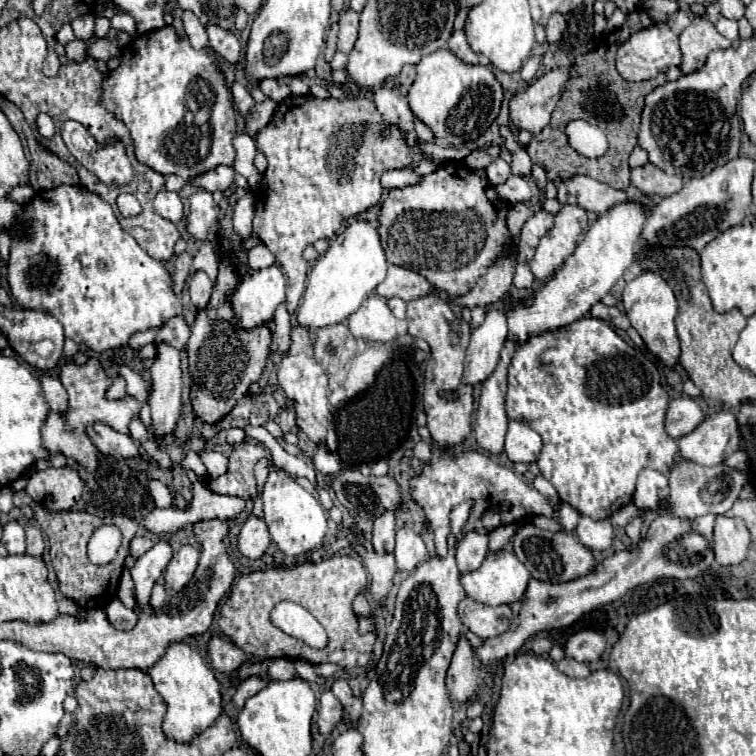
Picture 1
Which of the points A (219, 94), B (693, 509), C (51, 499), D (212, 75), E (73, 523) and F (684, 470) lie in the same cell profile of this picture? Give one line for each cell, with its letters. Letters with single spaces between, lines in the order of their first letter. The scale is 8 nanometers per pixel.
A D
B F
C
E

